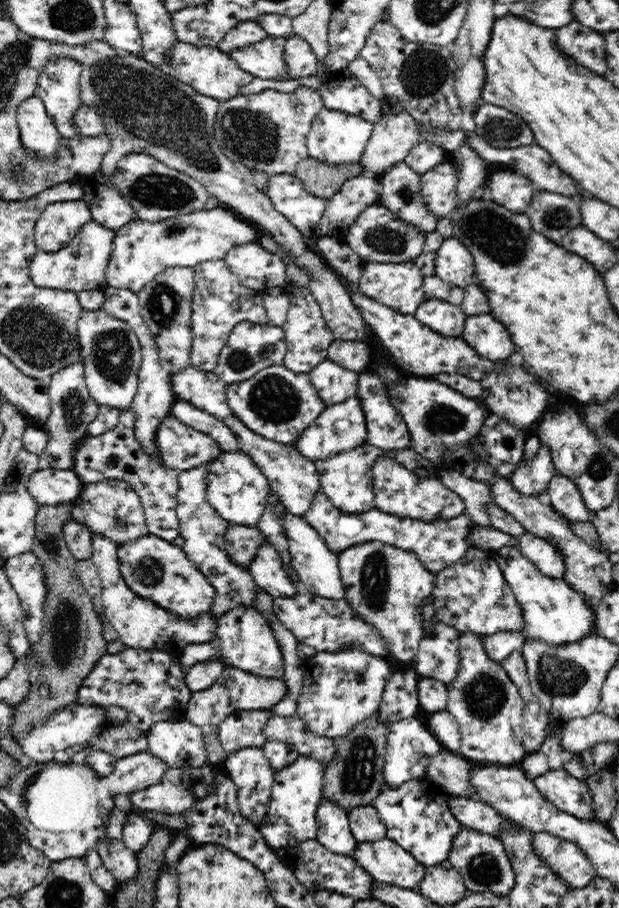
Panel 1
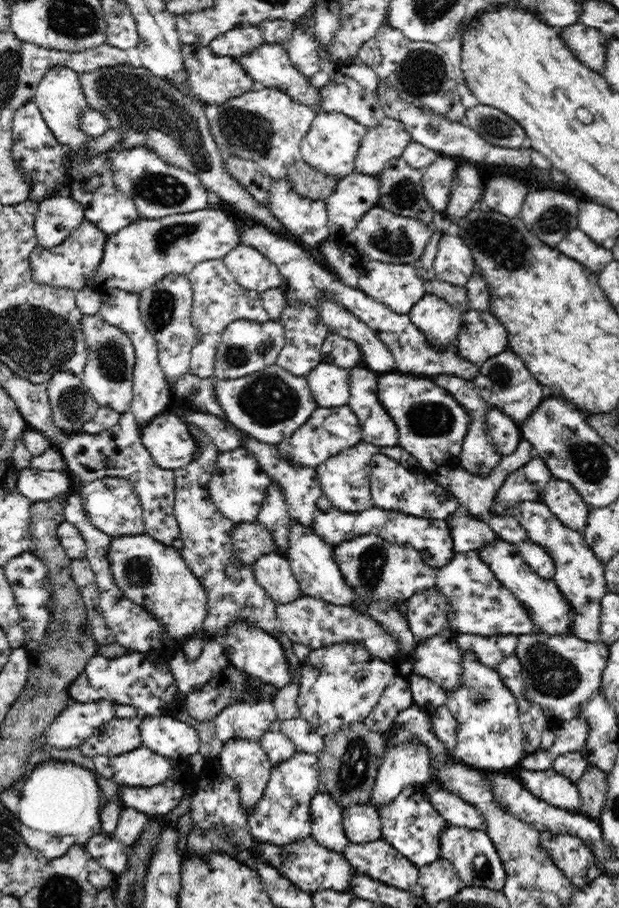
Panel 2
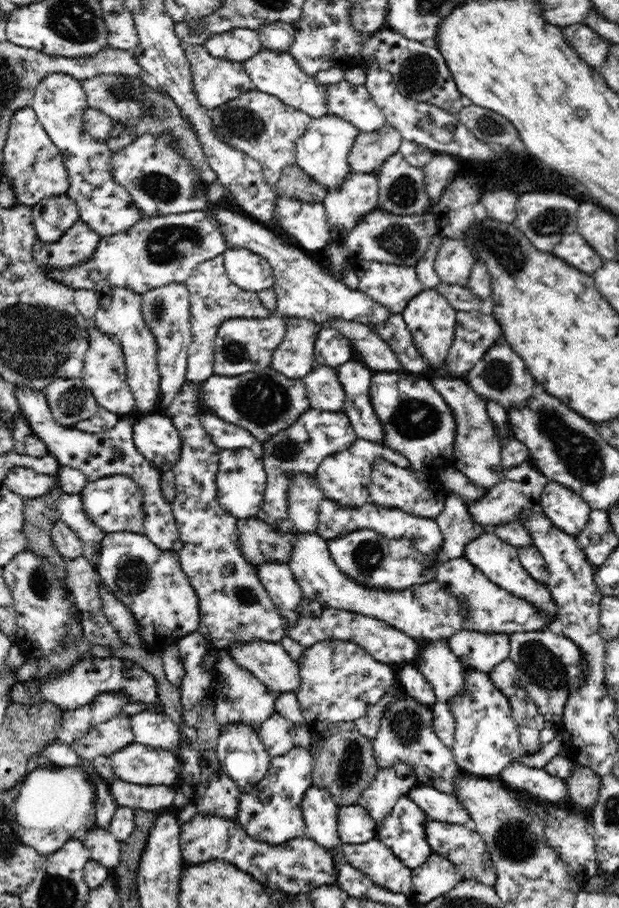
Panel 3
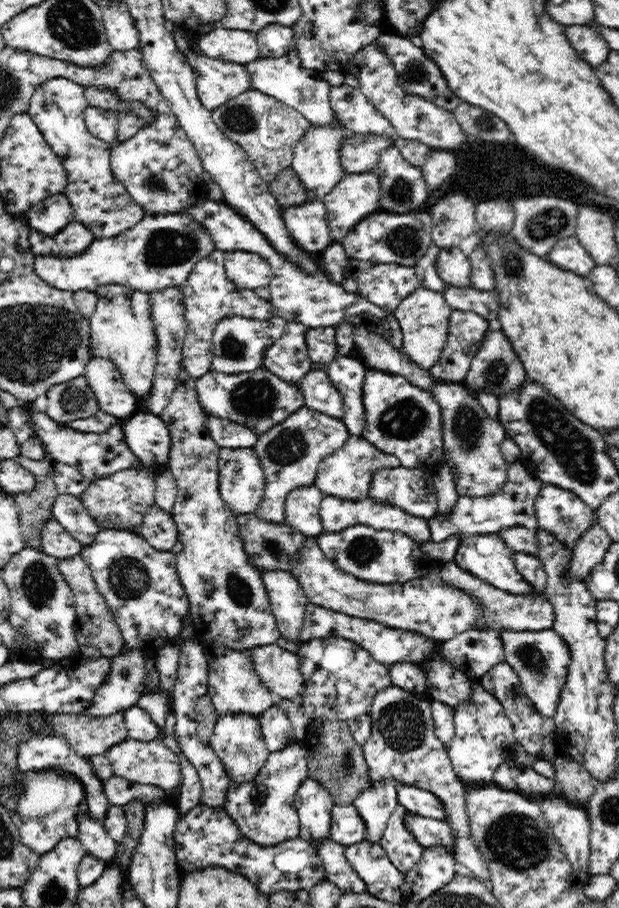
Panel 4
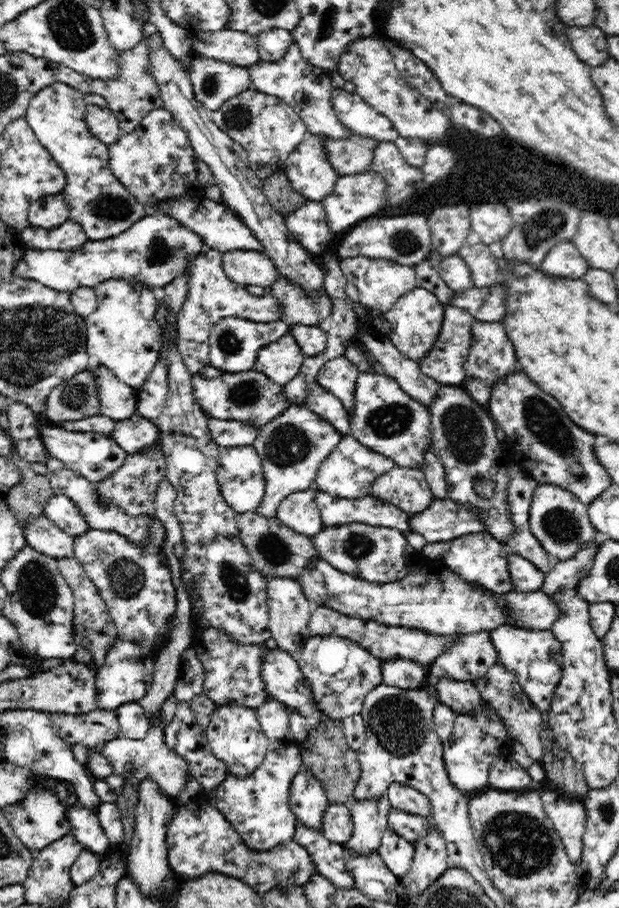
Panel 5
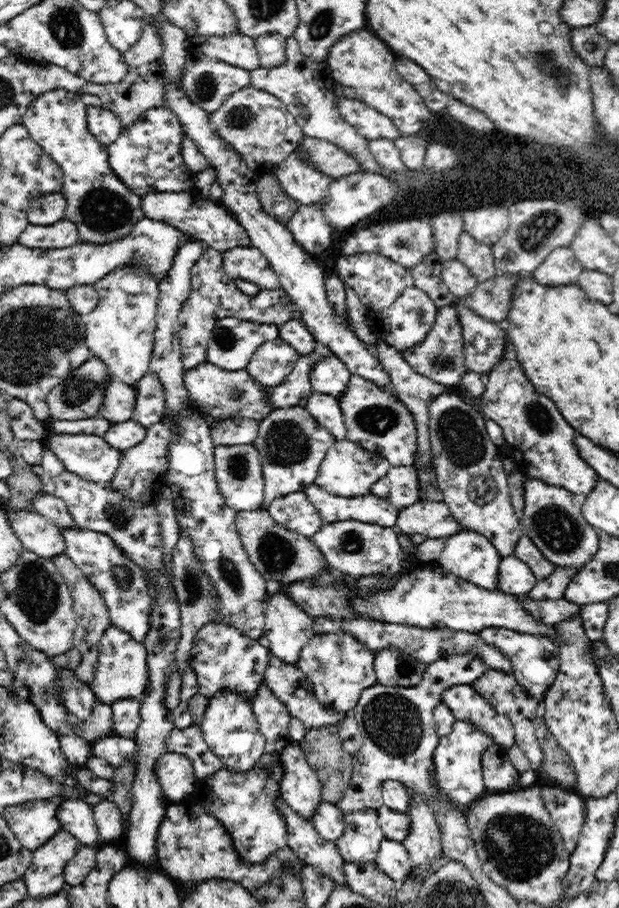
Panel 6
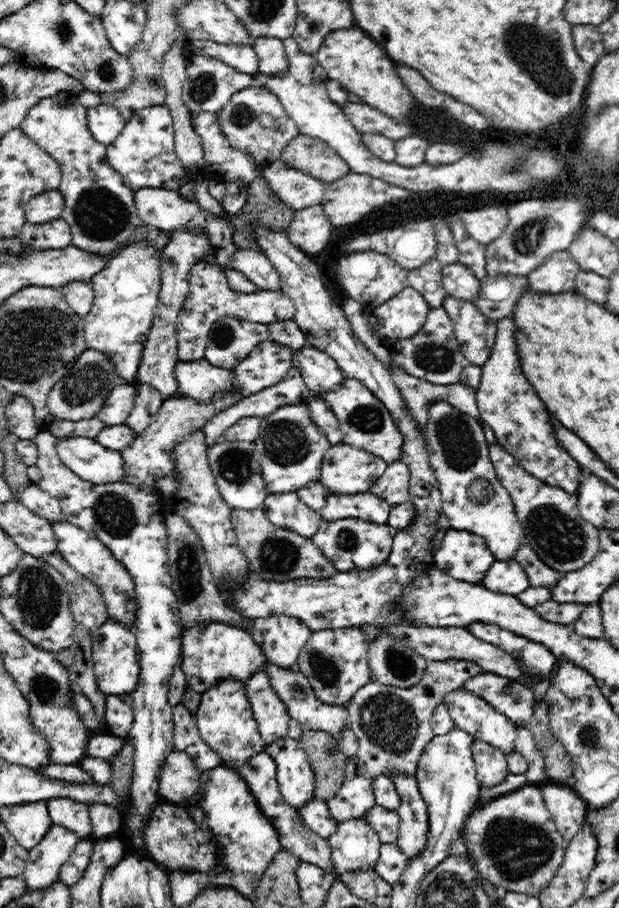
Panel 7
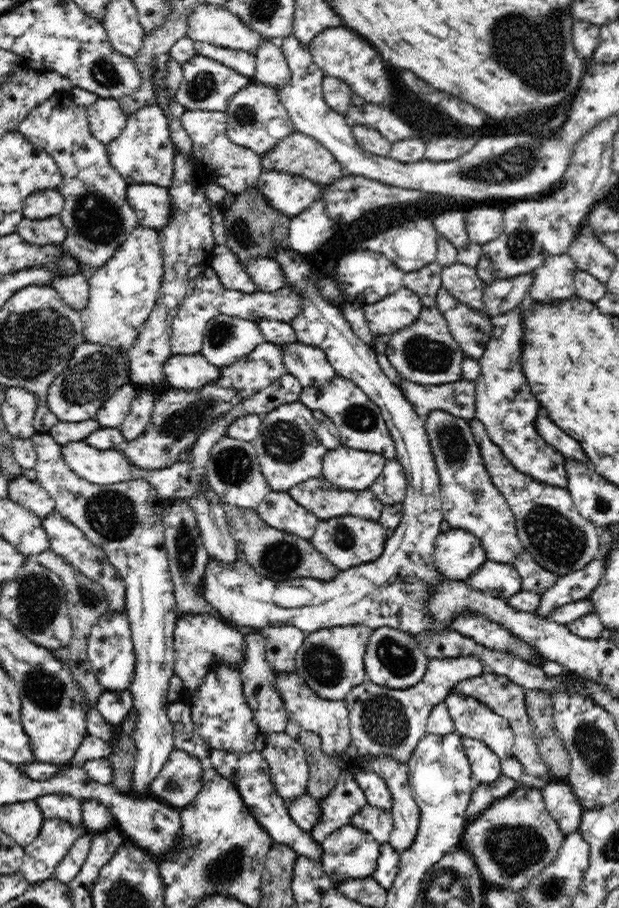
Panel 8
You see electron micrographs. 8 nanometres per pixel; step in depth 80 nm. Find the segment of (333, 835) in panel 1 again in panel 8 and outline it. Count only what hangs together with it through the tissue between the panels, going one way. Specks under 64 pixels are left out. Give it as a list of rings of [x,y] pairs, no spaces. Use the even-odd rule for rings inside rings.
[[[286,732],[261,735],[255,751],[269,764],[269,773],[276,791],[284,800],[308,794],[309,768],[303,746]]]

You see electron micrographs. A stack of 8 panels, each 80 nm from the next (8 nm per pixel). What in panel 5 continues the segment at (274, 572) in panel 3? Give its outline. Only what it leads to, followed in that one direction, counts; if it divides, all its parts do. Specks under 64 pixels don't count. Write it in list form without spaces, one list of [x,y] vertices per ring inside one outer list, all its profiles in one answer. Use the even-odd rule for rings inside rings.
[[[283,577],[267,580],[267,598],[270,615],[268,627],[272,633],[271,638],[276,640],[278,650],[290,653],[297,662],[299,651],[311,637],[308,624],[313,604],[306,598],[301,584],[296,579]]]

